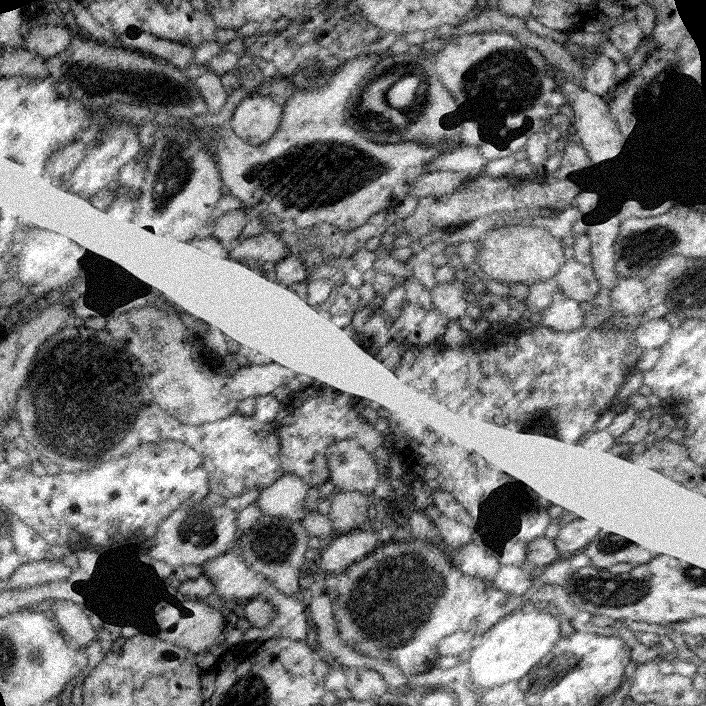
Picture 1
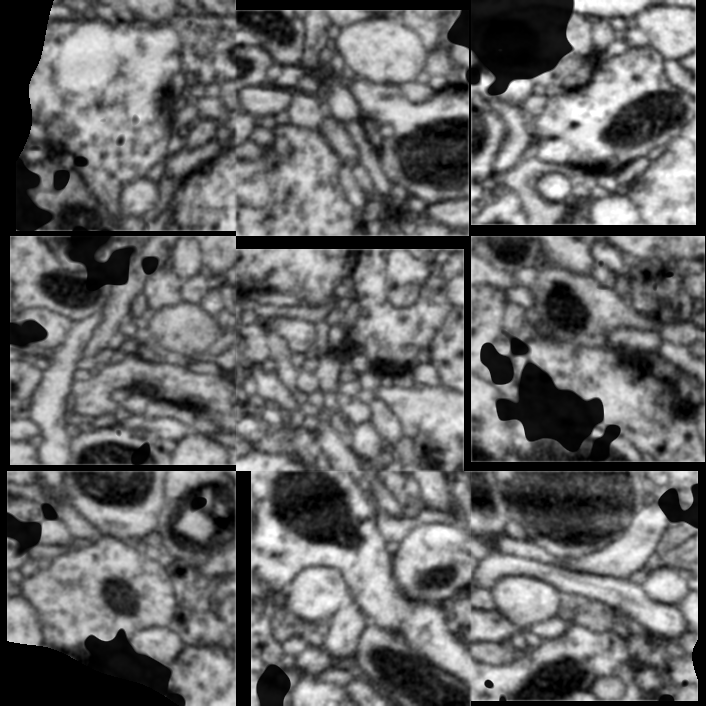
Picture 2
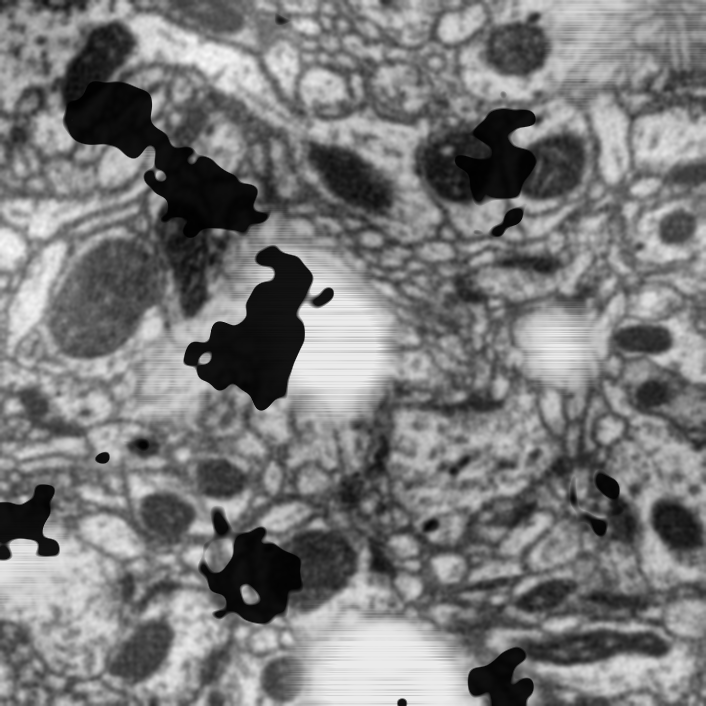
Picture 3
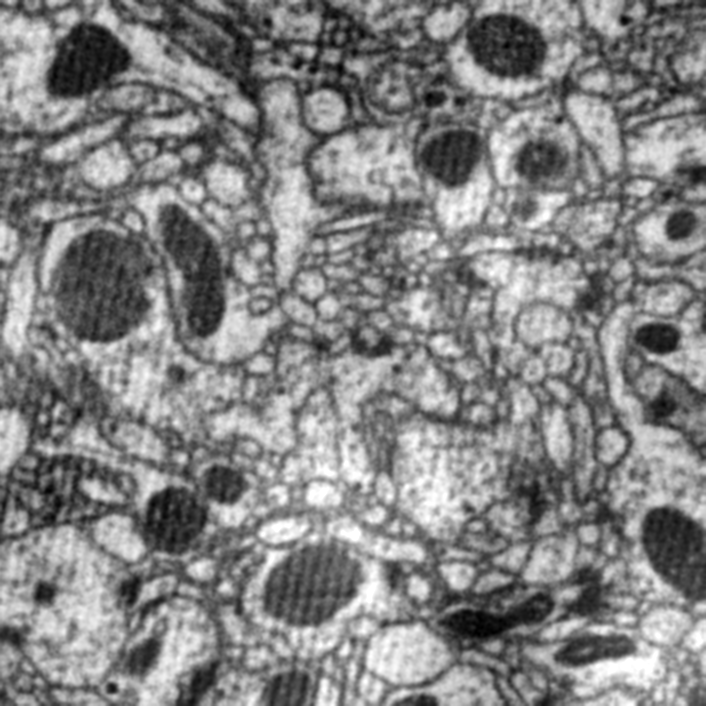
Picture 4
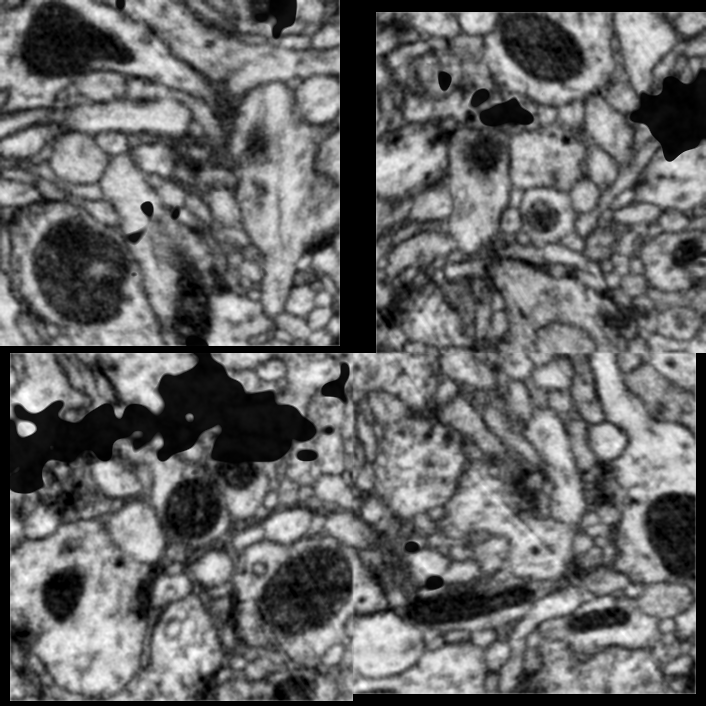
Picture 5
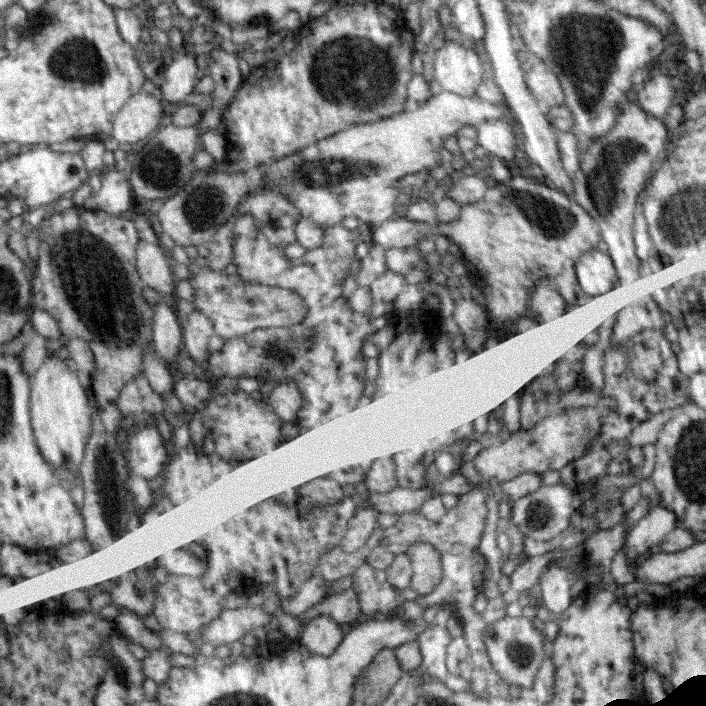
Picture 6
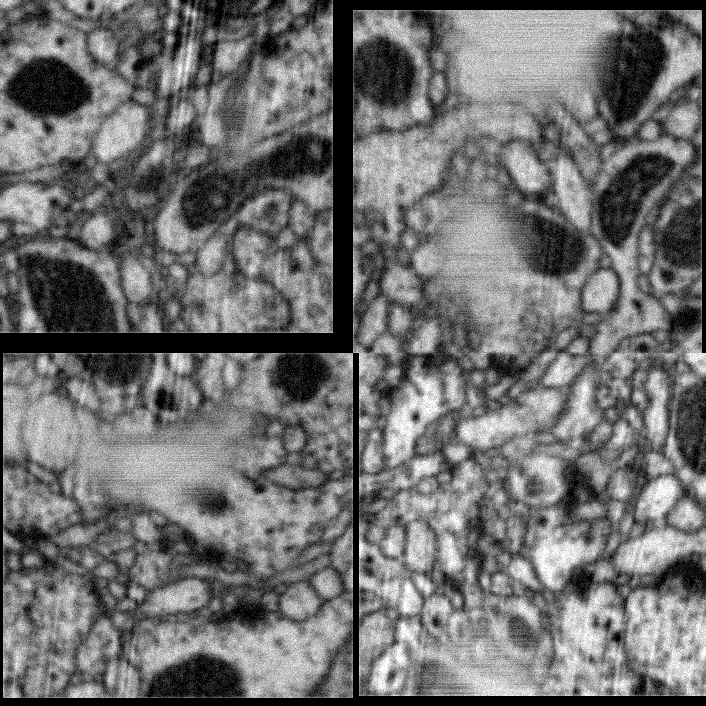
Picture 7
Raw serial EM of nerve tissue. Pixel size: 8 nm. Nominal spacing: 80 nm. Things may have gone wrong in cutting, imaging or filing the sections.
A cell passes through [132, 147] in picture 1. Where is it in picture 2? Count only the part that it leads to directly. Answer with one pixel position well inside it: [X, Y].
[475, 624]

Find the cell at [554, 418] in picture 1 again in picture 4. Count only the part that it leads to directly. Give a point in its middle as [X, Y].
[445, 474]

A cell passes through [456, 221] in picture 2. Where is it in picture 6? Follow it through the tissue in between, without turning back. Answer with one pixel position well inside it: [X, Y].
[153, 270]

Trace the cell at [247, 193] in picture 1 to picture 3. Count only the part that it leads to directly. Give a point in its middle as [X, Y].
[82, 55]

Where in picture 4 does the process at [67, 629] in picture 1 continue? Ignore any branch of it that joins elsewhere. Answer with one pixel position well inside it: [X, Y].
[16, 521]

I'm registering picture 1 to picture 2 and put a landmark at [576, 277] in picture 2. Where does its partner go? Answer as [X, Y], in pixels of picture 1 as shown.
[197, 554]

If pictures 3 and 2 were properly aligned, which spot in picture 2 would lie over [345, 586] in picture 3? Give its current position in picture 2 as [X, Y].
[418, 126]

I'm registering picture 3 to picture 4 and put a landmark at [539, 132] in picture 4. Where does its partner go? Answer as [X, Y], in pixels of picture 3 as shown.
[546, 134]

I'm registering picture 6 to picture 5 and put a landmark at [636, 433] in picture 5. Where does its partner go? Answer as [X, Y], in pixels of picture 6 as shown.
[334, 666]

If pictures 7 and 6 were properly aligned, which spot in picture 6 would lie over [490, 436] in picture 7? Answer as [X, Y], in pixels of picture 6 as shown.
[501, 467]

